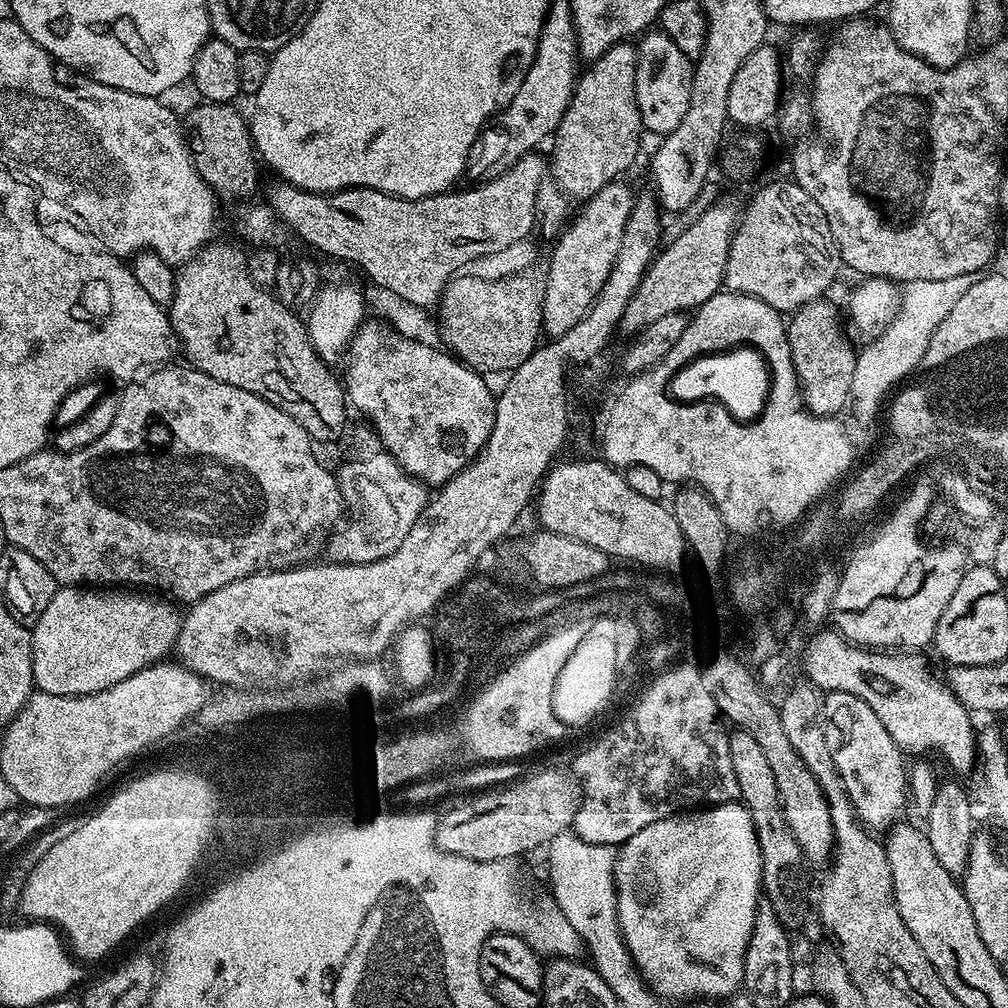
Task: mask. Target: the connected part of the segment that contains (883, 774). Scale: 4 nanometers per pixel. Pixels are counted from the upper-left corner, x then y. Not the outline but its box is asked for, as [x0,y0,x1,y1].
[824,692,910,832]

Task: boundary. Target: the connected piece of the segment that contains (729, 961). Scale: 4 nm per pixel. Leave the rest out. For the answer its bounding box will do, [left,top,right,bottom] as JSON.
[616,803,762,1000]

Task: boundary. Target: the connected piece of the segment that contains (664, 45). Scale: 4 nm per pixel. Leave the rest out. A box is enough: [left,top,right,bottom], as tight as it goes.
[634,30,693,138]

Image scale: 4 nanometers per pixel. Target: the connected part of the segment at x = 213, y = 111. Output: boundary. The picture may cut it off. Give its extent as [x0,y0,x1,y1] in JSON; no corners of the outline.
[186,102,258,200]

